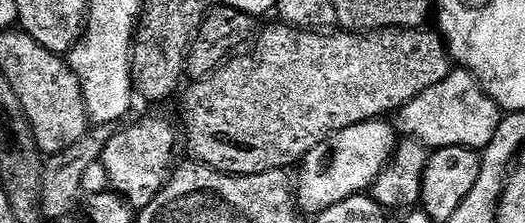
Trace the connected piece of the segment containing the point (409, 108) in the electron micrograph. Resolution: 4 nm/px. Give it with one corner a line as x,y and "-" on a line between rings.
453,69
446,77
446,81
430,85
426,93
418,93
414,101
401,107
398,118
399,130
429,149
441,145
445,147
479,145
483,148
490,145
490,137
498,130
502,108
482,90
479,81
469,71

